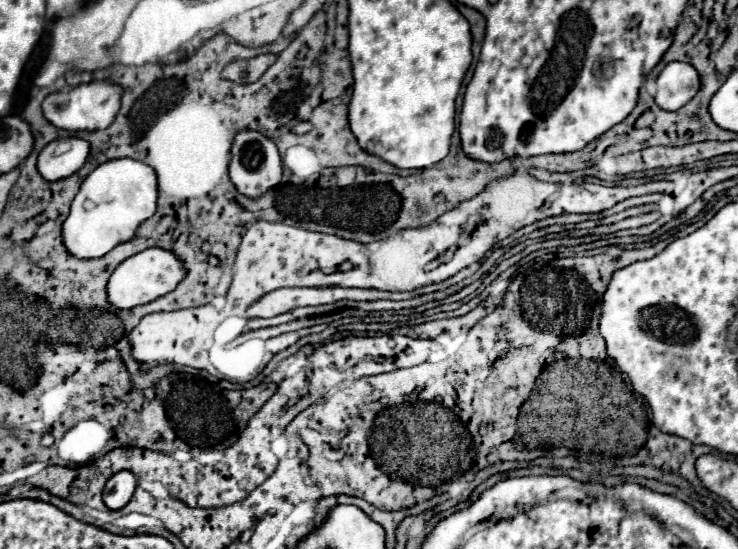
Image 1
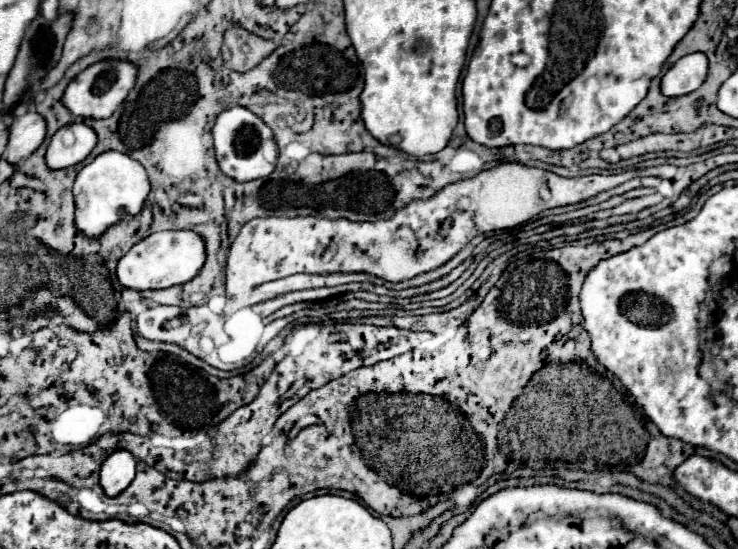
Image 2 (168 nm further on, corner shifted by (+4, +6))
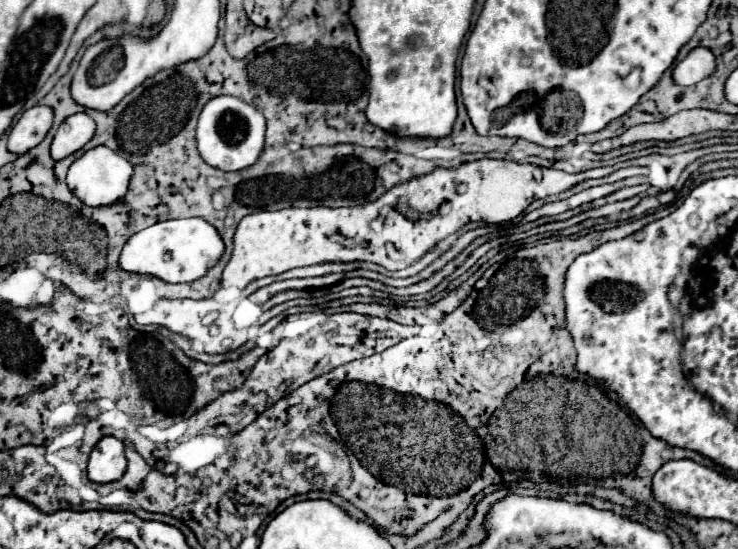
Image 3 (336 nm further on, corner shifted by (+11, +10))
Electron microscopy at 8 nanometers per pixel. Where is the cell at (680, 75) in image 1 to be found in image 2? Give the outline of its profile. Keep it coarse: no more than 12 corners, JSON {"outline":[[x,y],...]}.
{"outline":[[702,52],[682,56],[662,76],[664,96],[694,92],[708,72]]}

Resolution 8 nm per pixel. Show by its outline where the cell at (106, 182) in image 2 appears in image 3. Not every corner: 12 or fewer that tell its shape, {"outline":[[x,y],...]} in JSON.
{"outline":[[107,146],[69,166],[67,186],[87,206],[127,194],[133,166]]}

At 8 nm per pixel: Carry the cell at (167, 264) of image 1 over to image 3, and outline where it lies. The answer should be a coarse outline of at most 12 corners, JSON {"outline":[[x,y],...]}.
{"outline":[[203,218],[165,220],[133,234],[127,272],[193,282],[225,244]]}

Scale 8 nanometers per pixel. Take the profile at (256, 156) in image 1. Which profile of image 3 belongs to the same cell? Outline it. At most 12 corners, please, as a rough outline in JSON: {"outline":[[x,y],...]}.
{"outline":[[215,96],[195,138],[209,166],[253,166],[265,118],[241,98]]}

